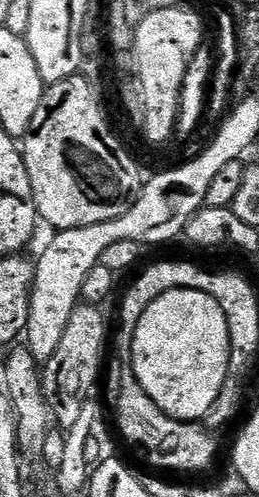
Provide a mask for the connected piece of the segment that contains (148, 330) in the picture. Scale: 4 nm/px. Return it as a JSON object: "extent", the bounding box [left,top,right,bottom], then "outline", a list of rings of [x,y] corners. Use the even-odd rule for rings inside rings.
{"extent":[132,289,229,423],"outline":[[[171,289],[163,293],[163,297],[155,297],[155,301],[147,305],[135,329],[132,349],[133,376],[139,385],[143,385],[147,397],[151,397],[151,401],[155,401],[165,415],[192,423],[204,420],[204,415],[212,407],[214,410],[218,406],[221,390],[228,377],[229,333],[227,317],[215,297],[195,289]]]}

